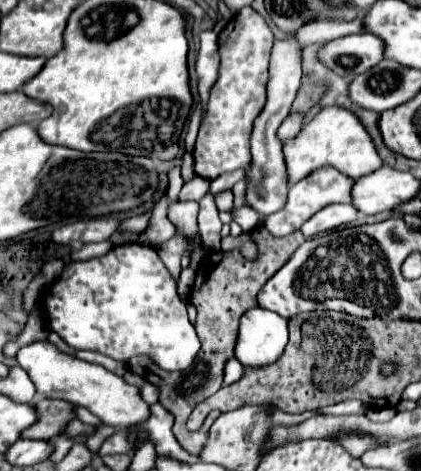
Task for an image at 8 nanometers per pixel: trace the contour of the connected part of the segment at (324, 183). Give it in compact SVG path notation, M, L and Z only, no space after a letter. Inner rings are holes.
M325 165L321 169L315 169L313 173L309 173L307 177L303 177L301 181L293 183L291 189L289 189L289 201L287 205L277 211L277 213L271 213L267 217L263 217L263 225L269 233L273 233L273 237L285 237L289 233L293 233L295 229L299 229L307 219L311 219L321 207L325 205L331 205L331 203L351 203L353 197L351 197L351 189L355 185L355 179L343 175L341 171L337 171L335 167L331 165Z

